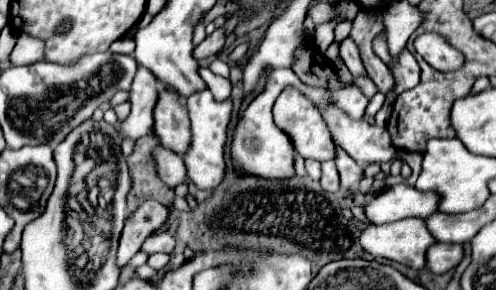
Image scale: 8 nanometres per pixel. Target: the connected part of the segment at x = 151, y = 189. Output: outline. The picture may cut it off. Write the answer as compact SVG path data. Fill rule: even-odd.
M143 136L143 138L137 140L135 152L127 158L129 172L131 172L131 178L133 178L133 188L127 196L127 204L129 204L127 214L129 216L135 212L135 208L139 208L139 204L143 204L143 200L149 200L149 198L159 200L169 210L173 208L175 192L173 192L173 188L165 186L155 172L153 150L157 146L159 146L157 136Z

